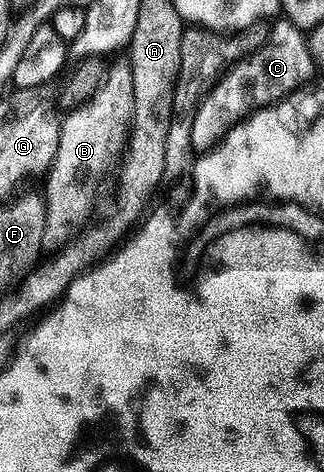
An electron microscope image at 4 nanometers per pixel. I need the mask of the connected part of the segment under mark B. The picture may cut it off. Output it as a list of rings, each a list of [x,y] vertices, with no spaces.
[[[128,58],[116,59],[106,66],[105,76],[92,97],[60,120],[59,149],[53,166],[47,172],[49,181],[43,188],[47,209],[47,225],[43,229],[45,249],[63,247],[94,214],[95,200],[99,195],[97,182],[104,177],[109,158],[120,156],[127,142],[129,126],[133,123],[135,84],[131,81]]]

